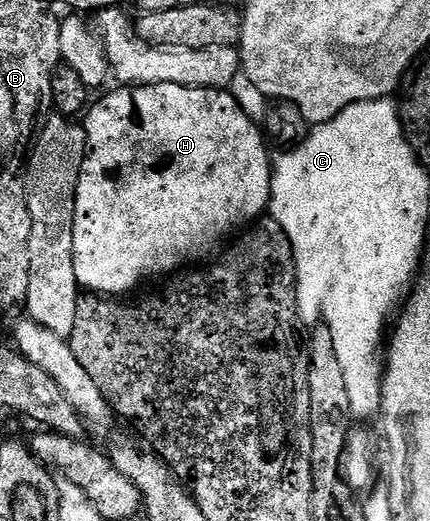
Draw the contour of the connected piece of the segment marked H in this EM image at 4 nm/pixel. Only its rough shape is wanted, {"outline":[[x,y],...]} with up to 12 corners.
{"outline":[[227,89],[112,90],[82,122],[77,287],[128,296],[272,200]]}

